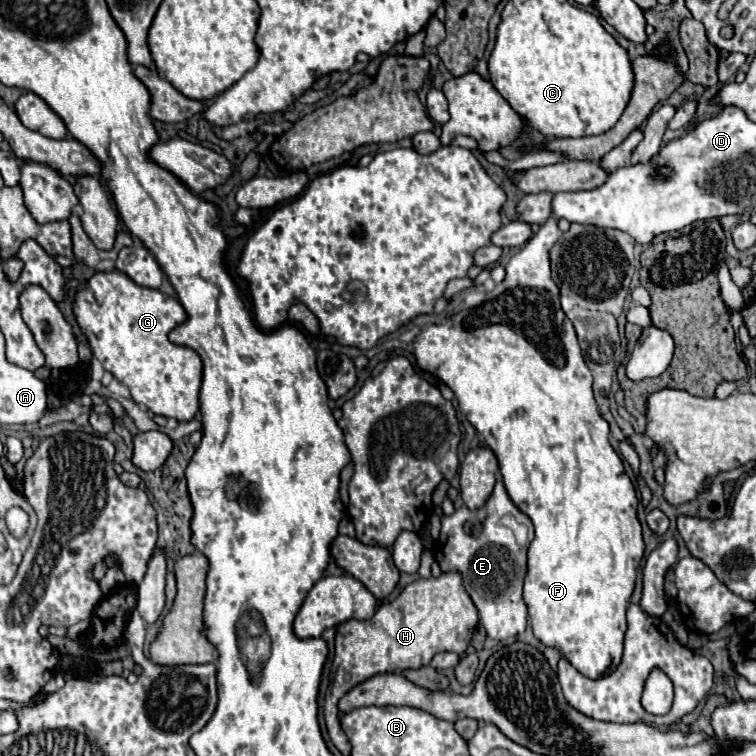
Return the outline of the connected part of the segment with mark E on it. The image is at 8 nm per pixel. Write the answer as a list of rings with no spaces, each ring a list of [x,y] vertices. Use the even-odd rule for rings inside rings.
[[[494,491],[494,495],[484,507],[470,511],[466,505],[462,505],[452,515],[444,515],[442,509],[436,507],[442,519],[442,529],[434,555],[444,573],[448,571],[462,573],[464,587],[480,613],[480,623],[484,625],[488,637],[504,641],[508,637],[520,635],[526,629],[526,607],[524,601],[520,599],[520,591],[526,575],[528,547],[518,545],[514,533],[498,523],[500,521],[500,511],[496,505],[498,497],[504,497],[504,493]],[[478,523],[482,523],[482,529],[476,529]]]

